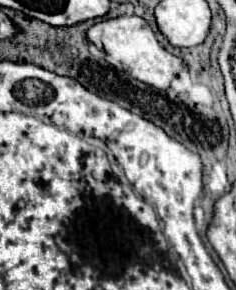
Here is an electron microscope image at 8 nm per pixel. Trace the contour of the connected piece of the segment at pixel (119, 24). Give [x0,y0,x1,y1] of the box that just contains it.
[87,16,187,90]

